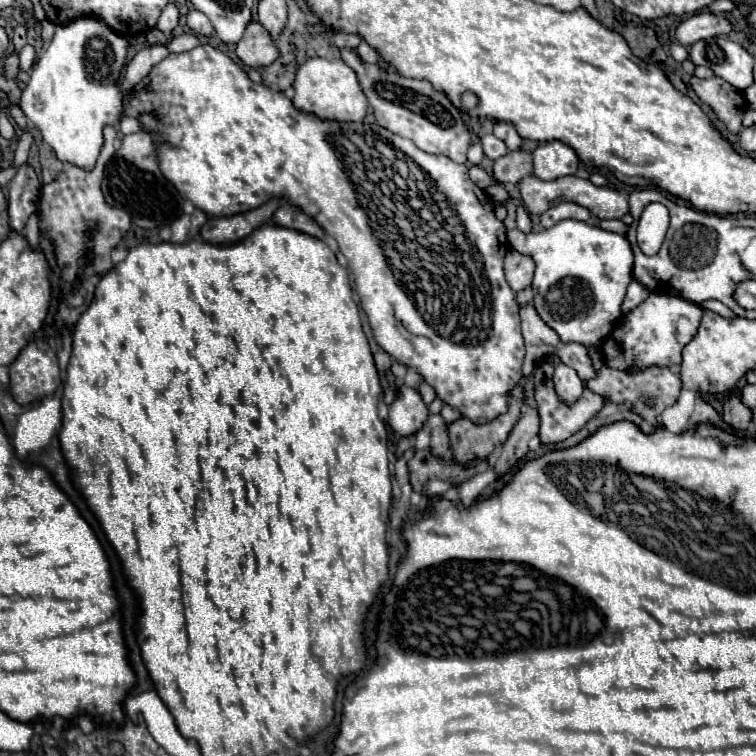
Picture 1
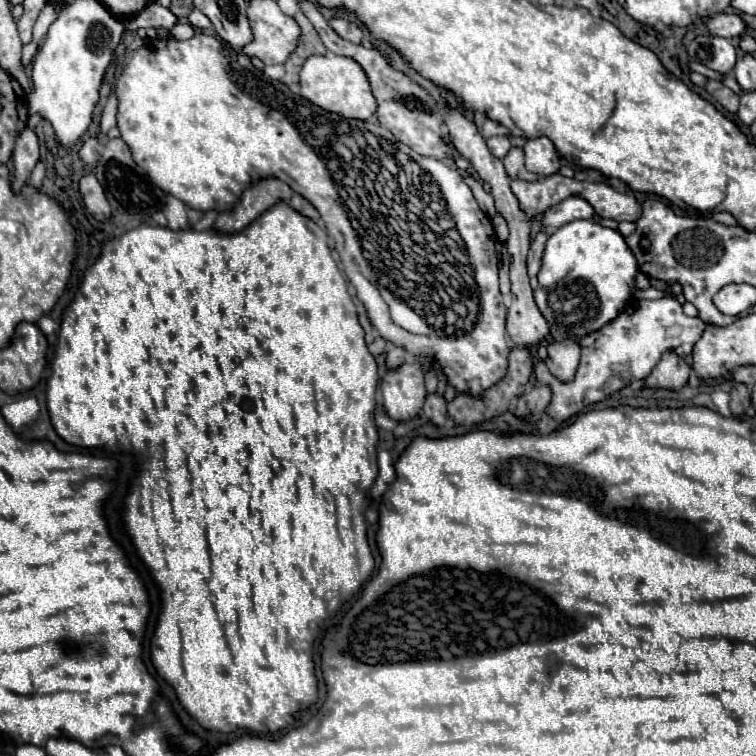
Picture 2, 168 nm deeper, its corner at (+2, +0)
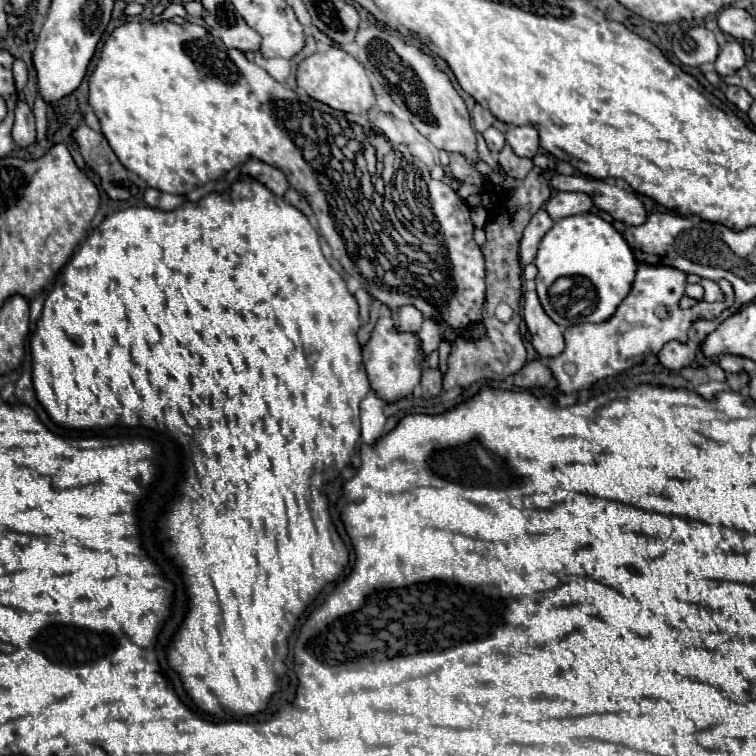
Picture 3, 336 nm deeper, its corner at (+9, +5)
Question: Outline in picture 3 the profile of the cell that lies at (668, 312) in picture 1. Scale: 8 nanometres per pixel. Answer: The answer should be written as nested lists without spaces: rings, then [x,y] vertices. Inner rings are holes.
[[[639,265],[631,293],[621,301],[611,319],[603,323],[583,323],[565,329],[565,351],[555,359],[547,359],[547,367],[557,379],[557,387],[565,395],[579,393],[583,389],[589,389],[595,381],[627,371],[637,363],[637,359],[659,353],[659,349],[671,339],[687,343],[689,325],[697,317],[715,319],[735,301],[731,283],[721,279],[719,287],[727,295],[727,301],[699,303],[691,309],[679,309],[677,303],[685,293],[685,273],[675,267]]]

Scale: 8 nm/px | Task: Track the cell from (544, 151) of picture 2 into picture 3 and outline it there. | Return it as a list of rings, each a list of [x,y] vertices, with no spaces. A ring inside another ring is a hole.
[[[531,125],[509,127],[505,139],[511,145],[513,153],[519,155],[519,157],[533,159],[539,153],[539,131]]]

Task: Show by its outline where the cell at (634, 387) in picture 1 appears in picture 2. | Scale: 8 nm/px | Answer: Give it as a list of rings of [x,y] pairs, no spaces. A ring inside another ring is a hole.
[[[666,350],[662,354],[658,366],[646,378],[646,386],[680,390],[688,382],[690,372],[692,372],[692,362],[688,358],[678,356],[674,350]]]

